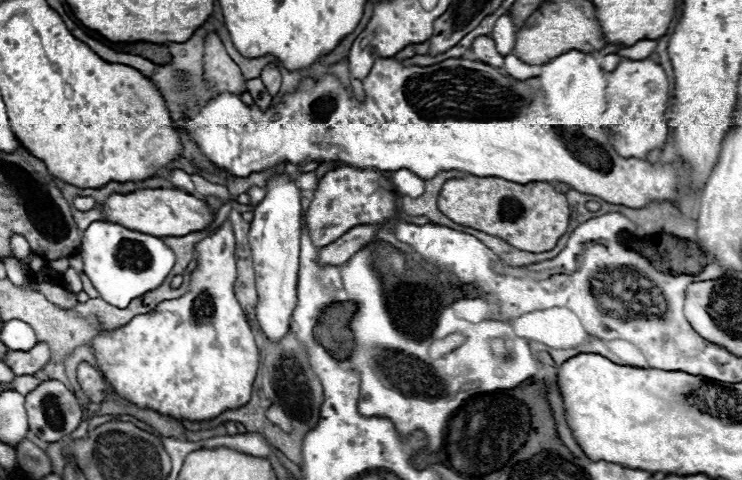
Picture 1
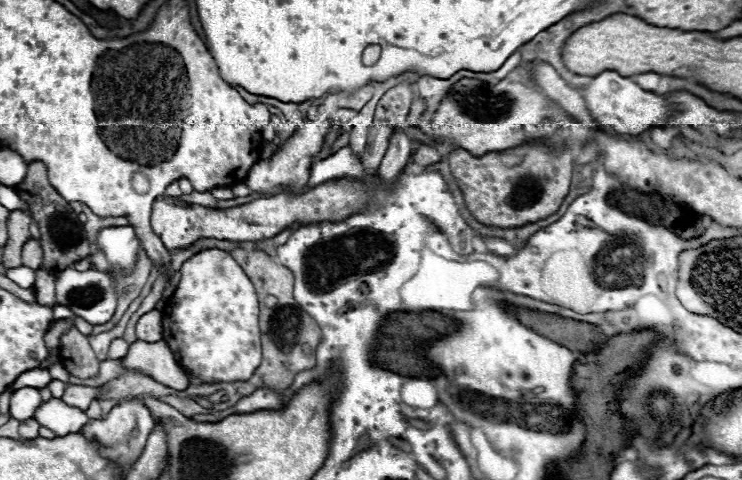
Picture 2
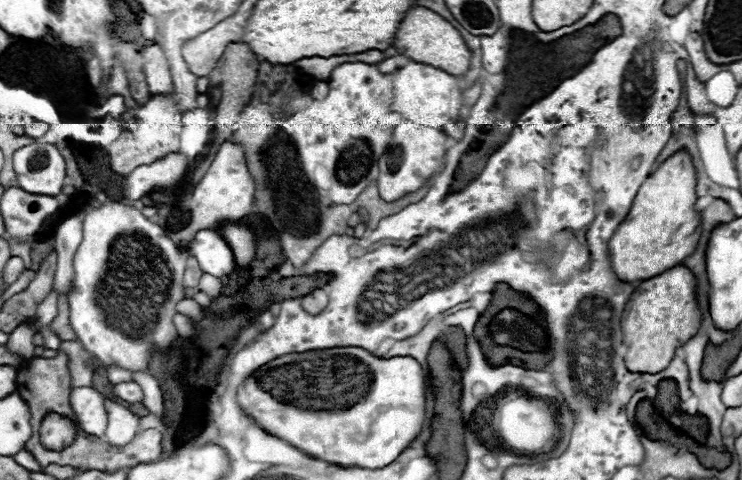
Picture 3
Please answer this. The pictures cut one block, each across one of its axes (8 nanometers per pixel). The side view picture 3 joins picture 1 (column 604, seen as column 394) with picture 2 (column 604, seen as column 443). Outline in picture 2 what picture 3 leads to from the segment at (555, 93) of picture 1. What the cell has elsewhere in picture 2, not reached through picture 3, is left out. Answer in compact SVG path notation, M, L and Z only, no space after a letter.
M604 70L596 76L590 76L590 82L582 86L580 92L586 100L586 106L588 106L588 112L592 114L594 124L610 128L612 132L618 132L618 134L638 136L646 130L652 130L654 126L662 126L674 114L674 110L670 108L664 96L642 90L634 80L620 76L614 70Z

